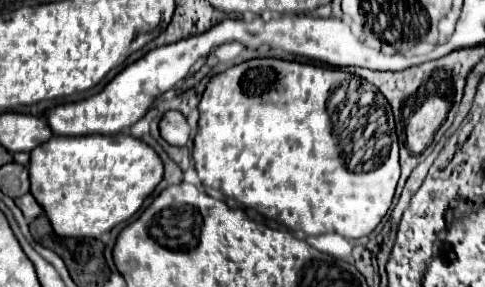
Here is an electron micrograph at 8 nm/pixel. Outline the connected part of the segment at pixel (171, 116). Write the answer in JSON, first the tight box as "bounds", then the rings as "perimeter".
{"bounds":[161,111,191,147],"perimeter":[[[169,111],[163,119],[161,119],[161,137],[175,147],[183,147],[189,141],[189,133],[191,127],[187,123],[187,119],[179,113],[179,111]]]}

